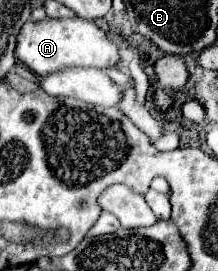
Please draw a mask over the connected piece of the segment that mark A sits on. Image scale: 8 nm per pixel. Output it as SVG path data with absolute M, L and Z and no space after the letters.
M46 18L42 22L28 20L16 44L16 58L36 76L46 76L46 72L64 70L68 66L92 66L92 68L112 68L118 62L118 50L106 32L84 18Z

